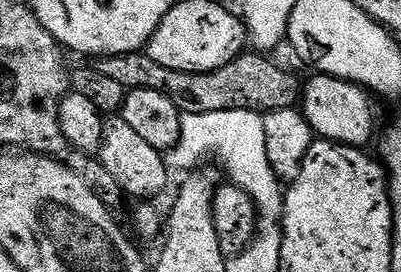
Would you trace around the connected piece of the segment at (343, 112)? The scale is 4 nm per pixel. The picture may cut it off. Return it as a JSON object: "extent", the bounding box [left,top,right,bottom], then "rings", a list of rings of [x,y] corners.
{"extent":[301,74,375,146],"rings":[[[314,74],[301,91],[301,112],[310,123],[311,130],[320,138],[353,145],[367,146],[375,131],[375,113],[372,96],[363,86],[354,81],[341,80],[327,74]]]}

